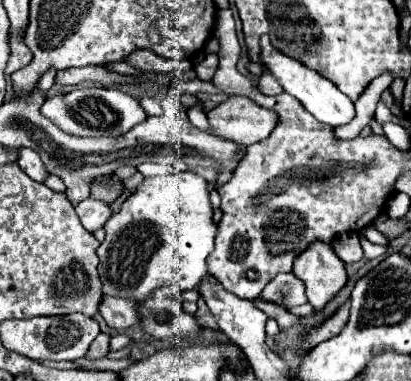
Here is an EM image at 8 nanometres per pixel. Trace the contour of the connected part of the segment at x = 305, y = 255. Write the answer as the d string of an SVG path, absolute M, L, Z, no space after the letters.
M321 240L313 242L295 258L293 274L305 284L307 300L317 310L347 284L345 264L333 248Z

